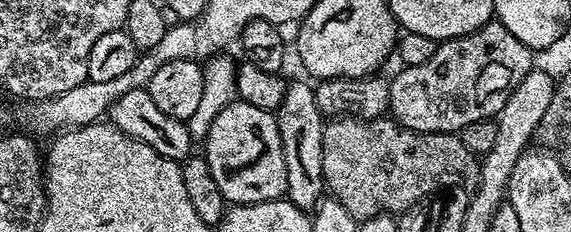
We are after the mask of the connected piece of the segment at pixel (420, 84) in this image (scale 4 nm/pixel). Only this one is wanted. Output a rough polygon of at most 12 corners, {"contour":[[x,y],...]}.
{"contour":[[500,21],[439,42],[388,82],[419,133],[495,118],[533,69]]}

